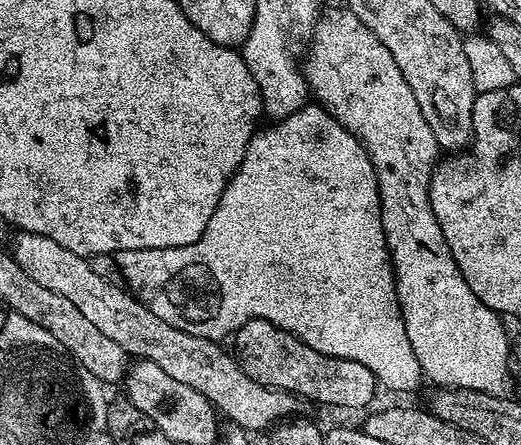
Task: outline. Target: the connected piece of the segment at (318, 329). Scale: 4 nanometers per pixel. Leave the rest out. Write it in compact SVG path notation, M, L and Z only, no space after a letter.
M307 105L299 109L299 113L291 113L291 117L269 126L273 127L262 126L251 137L243 153L243 161L223 189L223 197L219 197L219 205L215 205L215 213L211 213L211 221L207 221L207 229L203 229L203 237L199 237L199 241L171 249L127 249L117 252L116 260L124 286L147 309L151 309L155 317L163 317L163 321L167 321L167 325L175 325L175 329L195 333L204 339L221 341L224 340L224 335L225 338L232 336L233 332L247 325L247 321L266 319L271 321L271 325L281 327L284 331L292 331L295 338L302 339L319 353L367 365L367 369L375 373L382 388L390 387L393 391L415 390L423 383L423 376L419 361L415 361L415 349L411 349L411 341L407 341L407 329L403 325L403 313L397 296L397 279L393 275L393 262L389 260L389 246L381 224L381 198L377 192L377 178L369 154L356 137L347 133L347 129L343 129L343 125L332 119L320 105Z

